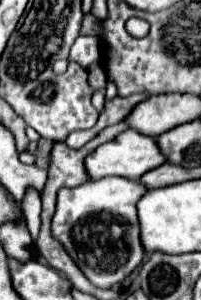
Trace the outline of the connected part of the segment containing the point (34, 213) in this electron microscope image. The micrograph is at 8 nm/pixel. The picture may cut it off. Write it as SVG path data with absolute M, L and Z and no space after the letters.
M28 190L28 196L22 202L22 210L24 210L26 224L28 224L28 232L34 238L34 242L36 242L38 232L40 232L40 206L42 204L40 204L36 190Z

